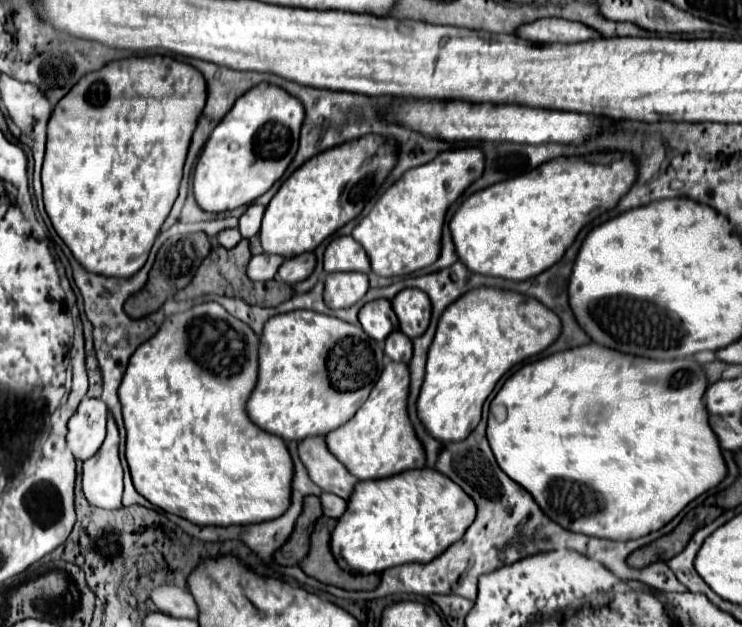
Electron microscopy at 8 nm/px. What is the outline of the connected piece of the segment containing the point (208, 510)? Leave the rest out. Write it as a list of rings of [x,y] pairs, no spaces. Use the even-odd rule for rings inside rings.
[[[210,301],[202,305],[194,305],[192,309],[184,313],[176,313],[170,319],[164,321],[160,331],[142,343],[134,355],[130,357],[130,365],[124,373],[124,379],[118,389],[118,397],[122,403],[122,415],[124,415],[124,425],[126,425],[126,459],[130,465],[132,481],[136,491],[146,497],[152,505],[164,509],[166,513],[174,513],[190,523],[196,525],[218,525],[218,527],[228,527],[228,525],[250,525],[250,523],[262,523],[270,521],[274,517],[280,517],[288,507],[290,507],[290,481],[292,481],[292,459],[286,449],[286,443],[282,437],[270,435],[256,427],[248,415],[246,415],[246,401],[256,385],[258,379],[258,337],[250,333],[250,327],[242,323],[240,319],[234,319],[222,305]]]

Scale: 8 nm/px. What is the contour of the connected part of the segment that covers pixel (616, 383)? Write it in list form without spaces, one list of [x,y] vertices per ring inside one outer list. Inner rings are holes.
[[[588,343],[582,347],[554,353],[534,363],[526,363],[522,369],[518,369],[502,385],[502,389],[498,391],[498,395],[490,405],[488,441],[500,469],[520,487],[524,487],[534,497],[534,501],[542,507],[542,511],[564,529],[574,533],[586,533],[592,537],[606,537],[606,539],[636,539],[664,527],[690,501],[694,501],[698,495],[706,493],[708,489],[716,487],[726,475],[722,451],[714,431],[708,425],[708,413],[702,401],[706,387],[708,387],[706,375],[694,359],[650,361],[650,359],[642,359],[642,357],[638,359],[634,355],[622,355],[618,351],[610,351],[608,347],[602,347],[598,343]]]

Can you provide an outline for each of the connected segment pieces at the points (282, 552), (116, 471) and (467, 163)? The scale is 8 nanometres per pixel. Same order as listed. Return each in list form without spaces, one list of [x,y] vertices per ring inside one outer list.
[[[310,495],[304,499],[304,507],[302,513],[296,521],[296,527],[292,531],[292,535],[288,537],[288,541],[274,553],[274,561],[278,565],[298,565],[306,553],[308,553],[308,539],[312,533],[312,527],[316,523],[316,519],[322,515],[320,511],[320,501],[318,497]]]
[[[108,415],[108,435],[100,451],[84,463],[82,491],[92,507],[106,511],[122,507],[122,465],[118,457],[118,429]]]
[[[450,149],[440,153],[434,161],[406,171],[386,193],[376,201],[372,211],[354,227],[352,237],[364,247],[370,259],[370,271],[380,277],[402,277],[432,265],[440,255],[442,225],[448,207],[462,195],[462,191],[478,179],[484,171],[484,155],[478,149]]]

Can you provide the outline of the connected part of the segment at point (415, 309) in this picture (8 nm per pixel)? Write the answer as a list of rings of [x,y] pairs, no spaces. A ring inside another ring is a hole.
[[[402,289],[392,299],[392,309],[400,319],[400,331],[410,339],[420,337],[430,325],[430,299],[420,289]]]

